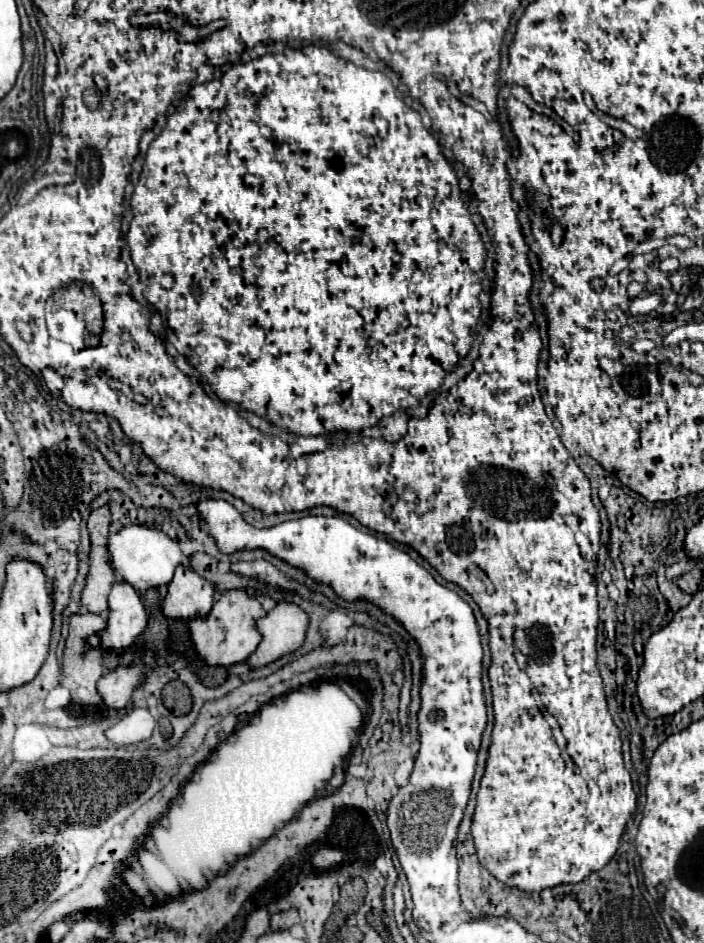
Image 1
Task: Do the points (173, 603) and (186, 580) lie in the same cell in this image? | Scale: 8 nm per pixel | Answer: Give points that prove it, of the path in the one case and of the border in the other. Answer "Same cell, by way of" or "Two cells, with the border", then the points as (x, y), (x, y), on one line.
Same cell, by way of (181, 592)

